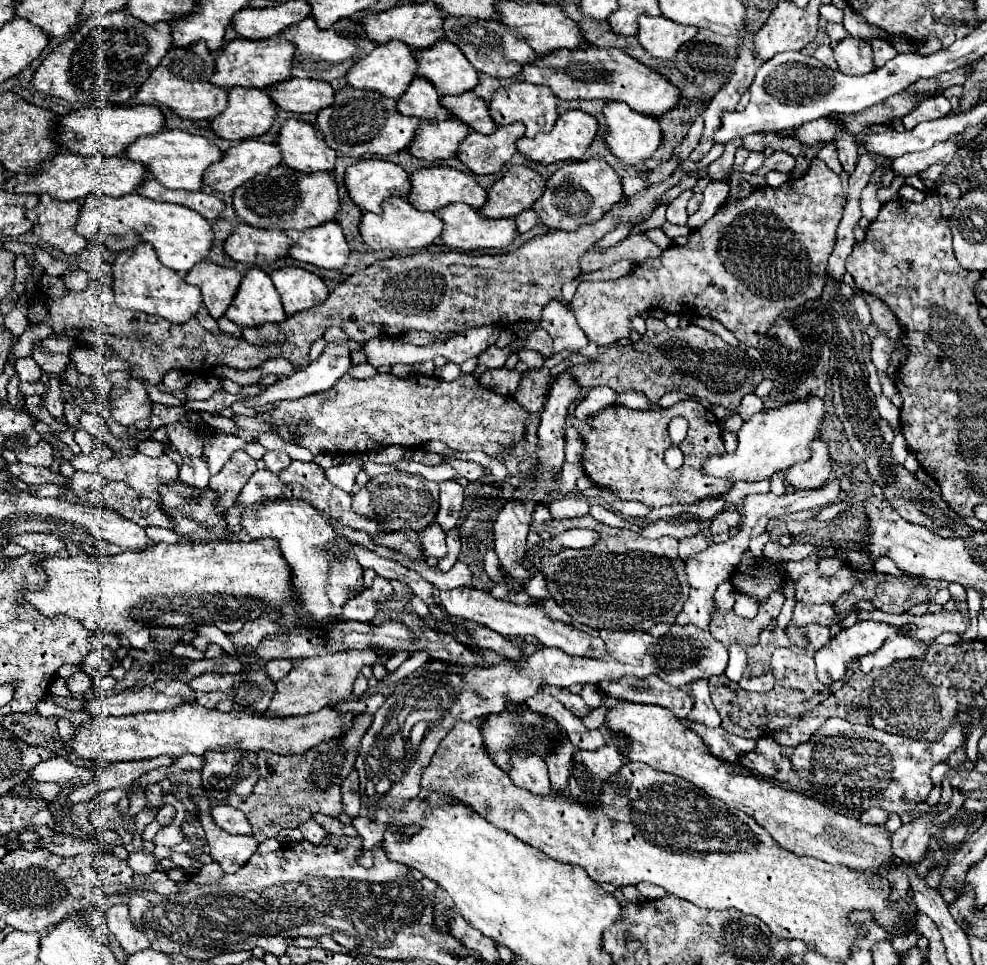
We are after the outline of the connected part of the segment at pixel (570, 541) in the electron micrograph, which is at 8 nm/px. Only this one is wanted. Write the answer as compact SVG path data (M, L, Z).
M580 528L580 530L568 530L568 532L562 532L558 536L554 536L550 542L540 542L542 548L550 548L554 552L560 552L562 548L586 548L586 546L592 546L598 542L598 534L592 532L592 530L586 530L586 528Z

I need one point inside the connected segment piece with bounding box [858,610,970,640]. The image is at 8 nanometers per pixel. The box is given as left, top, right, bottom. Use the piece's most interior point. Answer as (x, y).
(928, 626)

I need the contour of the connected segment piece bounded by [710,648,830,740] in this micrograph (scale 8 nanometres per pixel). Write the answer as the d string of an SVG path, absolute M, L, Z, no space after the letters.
M776 648L772 654L772 666L776 684L770 692L764 694L742 690L738 682L732 682L726 674L710 678L710 696L726 732L748 740L758 740L766 734L786 728L788 724L796 724L796 720L800 720L804 712L812 712L812 708L816 708L830 696L830 688L816 678L812 656L792 652L790 648Z

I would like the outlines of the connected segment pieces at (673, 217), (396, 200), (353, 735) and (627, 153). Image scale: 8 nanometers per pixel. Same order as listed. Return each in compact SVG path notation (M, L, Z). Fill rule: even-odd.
M682 192L676 200L672 200L672 204L666 210L666 220L670 224L678 224L678 226L684 226L686 224L686 220L688 220L686 204L688 204L688 198L690 196L692 196L692 192Z
M390 196L384 202L384 210L380 214L364 212L362 222L360 222L360 234L368 246L372 246L374 250L390 250L398 254L416 252L420 248L430 246L432 242L440 238L442 230L444 230L444 222L440 220L438 214L420 212L402 196Z
M358 714L354 718L354 726L346 732L344 738L322 742L300 756L258 752L260 780L254 788L254 794L250 794L248 798L230 796L228 804L242 810L248 816L248 822L252 824L258 842L276 836L282 828L298 828L316 812L336 818L338 814L344 812L344 804L340 804L340 784L354 768L360 740L370 724L372 724L370 714Z
M610 102L604 108L604 116L606 116L606 124L608 124L608 134L606 134L608 148L612 150L614 156L618 156L620 160L624 160L630 166L646 162L658 150L658 146L662 144L664 136L662 136L662 130L660 130L660 122L654 116L634 112L624 102Z

